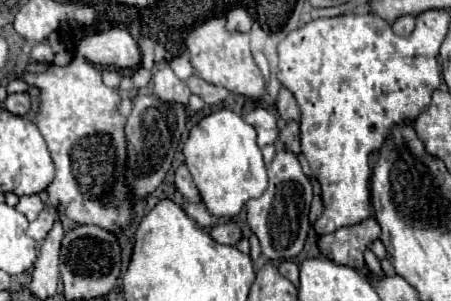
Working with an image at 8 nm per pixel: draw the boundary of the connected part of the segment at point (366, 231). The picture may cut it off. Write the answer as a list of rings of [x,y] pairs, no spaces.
[[[371,216],[365,222],[335,230],[333,234],[319,236],[319,252],[335,264],[345,264],[355,270],[367,270],[363,252],[381,238],[381,226]]]

